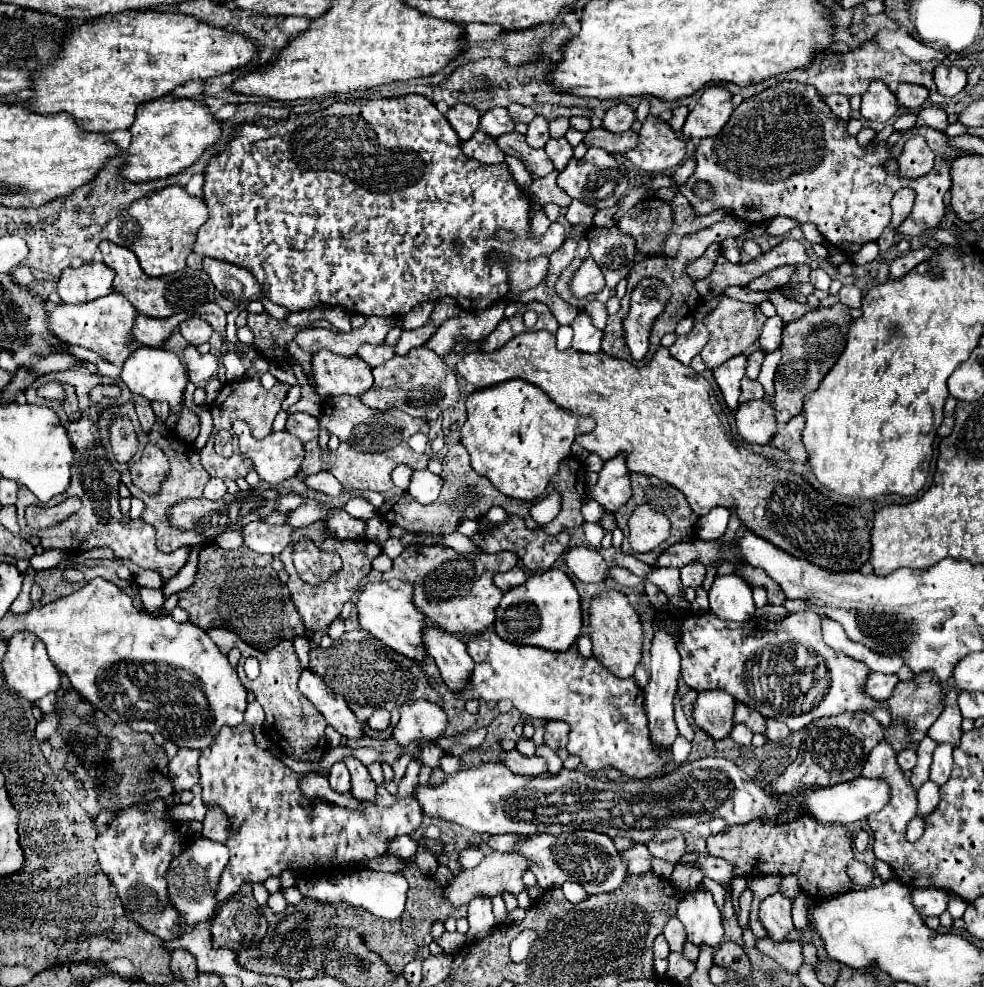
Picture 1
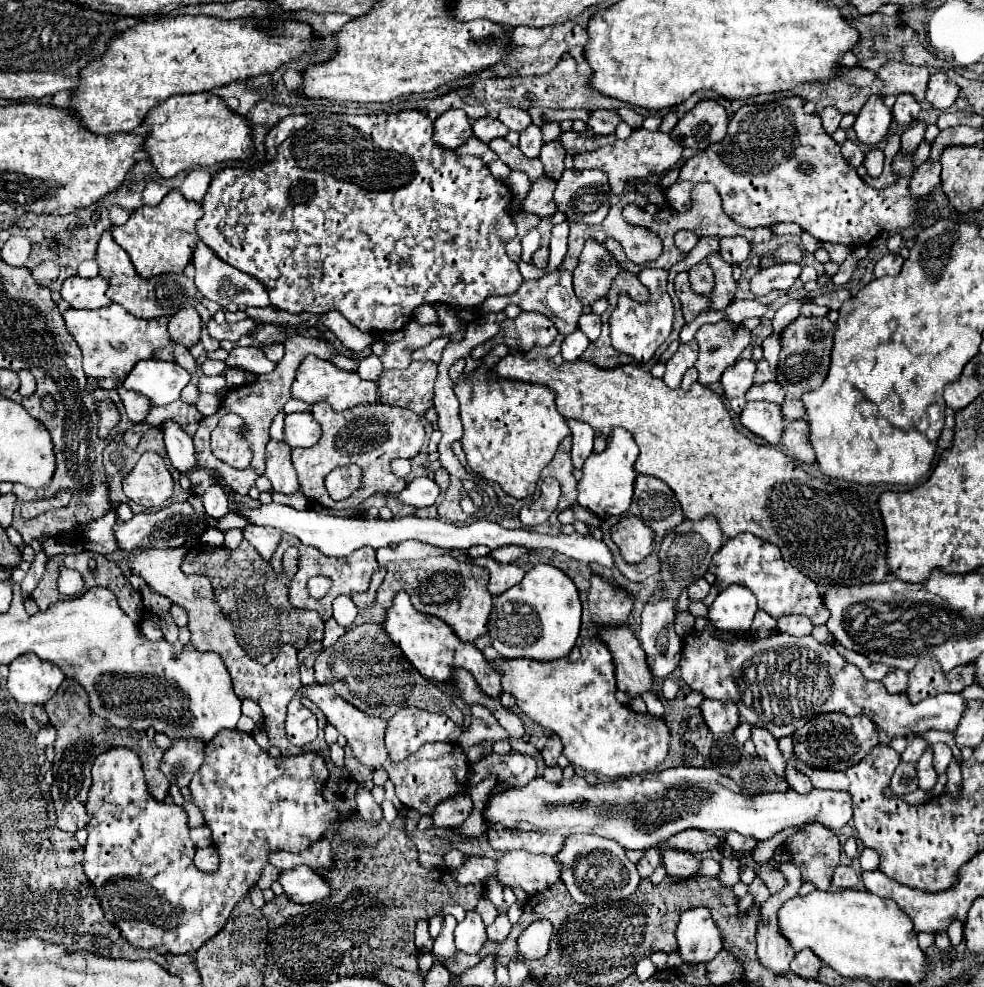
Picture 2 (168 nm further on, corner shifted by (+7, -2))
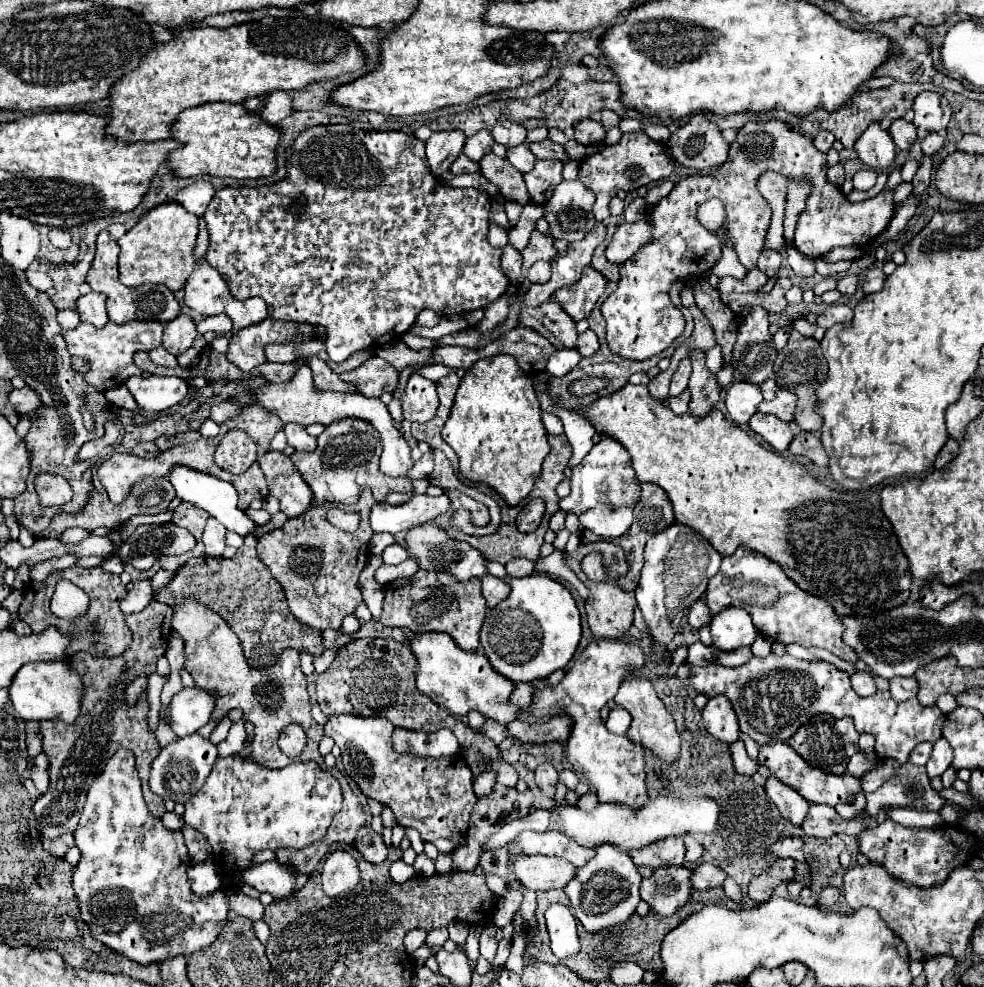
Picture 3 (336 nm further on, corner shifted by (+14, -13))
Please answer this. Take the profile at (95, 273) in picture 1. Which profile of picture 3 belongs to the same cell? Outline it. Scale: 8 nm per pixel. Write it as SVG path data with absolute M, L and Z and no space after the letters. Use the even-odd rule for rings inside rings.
M90 292L86 296L80 296L76 302L76 310L82 318L82 322L90 322L96 328L102 328L108 324L108 312L106 312L106 296Z

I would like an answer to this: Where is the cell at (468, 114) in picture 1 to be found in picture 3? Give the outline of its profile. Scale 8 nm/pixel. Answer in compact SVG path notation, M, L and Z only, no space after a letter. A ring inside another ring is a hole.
M452 130L452 132L432 132L432 136L426 140L426 156L430 170L440 176L450 170L452 162L458 158L466 142L464 132Z

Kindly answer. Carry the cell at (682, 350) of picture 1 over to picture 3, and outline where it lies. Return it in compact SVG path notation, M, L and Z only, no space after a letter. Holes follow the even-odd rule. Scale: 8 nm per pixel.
M684 358L670 382L670 396L678 396L682 394L686 388L688 388L688 378L690 378L690 372L692 372L692 366L690 366L690 360Z

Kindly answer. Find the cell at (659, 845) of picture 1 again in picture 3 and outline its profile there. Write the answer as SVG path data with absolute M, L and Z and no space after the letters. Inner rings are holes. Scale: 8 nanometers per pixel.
M704 862L692 870L692 884L694 884L692 888L694 890L708 890L708 888L722 886L724 880L726 880L726 872L714 864Z

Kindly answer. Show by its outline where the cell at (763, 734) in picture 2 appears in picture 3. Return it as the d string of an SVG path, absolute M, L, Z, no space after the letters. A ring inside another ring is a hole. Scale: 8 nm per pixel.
M774 776L766 780L766 792L768 792L770 800L778 806L778 810L780 810L780 814L784 818L788 818L794 826L802 824L802 820L806 818L808 808L810 808L808 800L804 800L796 790L792 790L786 784L782 784Z

